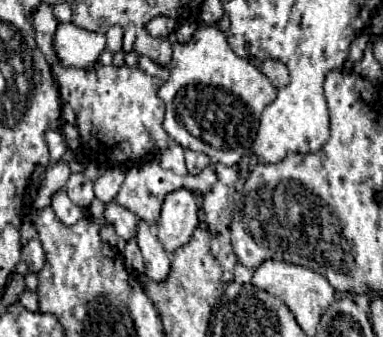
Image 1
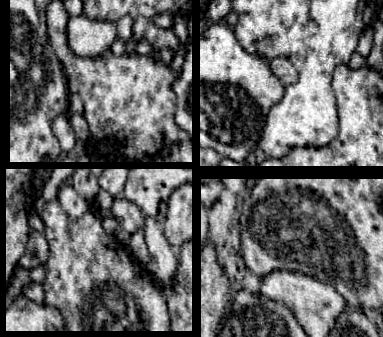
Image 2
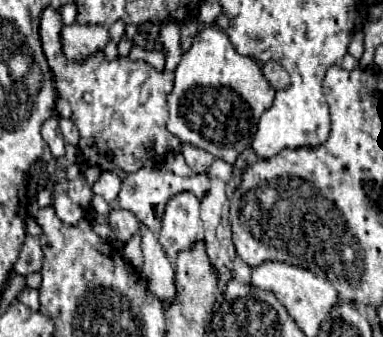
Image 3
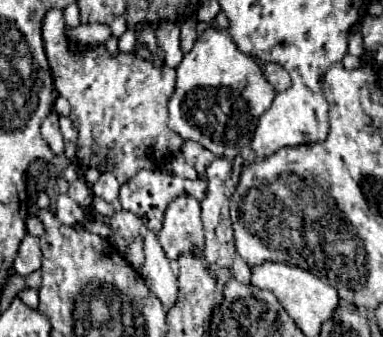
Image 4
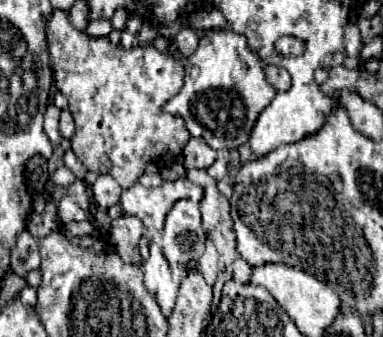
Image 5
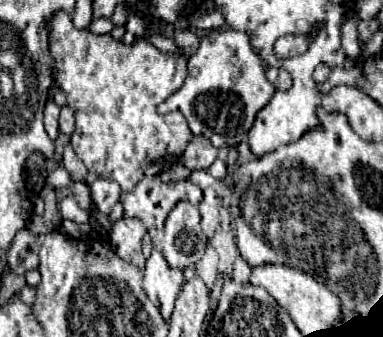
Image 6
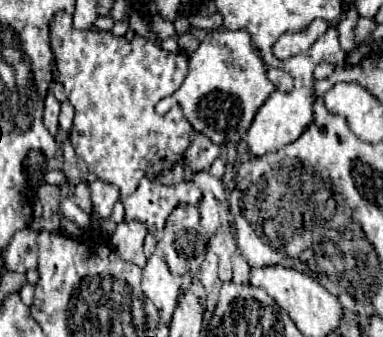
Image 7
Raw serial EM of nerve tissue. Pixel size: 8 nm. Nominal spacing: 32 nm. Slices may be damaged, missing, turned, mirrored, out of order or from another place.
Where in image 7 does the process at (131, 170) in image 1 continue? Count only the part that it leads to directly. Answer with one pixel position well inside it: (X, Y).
(151, 202)

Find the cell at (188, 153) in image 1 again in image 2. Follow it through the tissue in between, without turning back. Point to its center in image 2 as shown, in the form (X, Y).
(205, 159)

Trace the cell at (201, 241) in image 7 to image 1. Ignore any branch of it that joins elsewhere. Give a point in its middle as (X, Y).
(178, 218)

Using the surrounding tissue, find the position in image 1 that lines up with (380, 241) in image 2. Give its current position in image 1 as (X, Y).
(371, 231)

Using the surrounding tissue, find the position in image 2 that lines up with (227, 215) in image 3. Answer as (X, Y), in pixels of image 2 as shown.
(236, 225)

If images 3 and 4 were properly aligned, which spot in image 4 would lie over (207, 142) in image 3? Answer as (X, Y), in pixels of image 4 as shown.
(207, 142)

